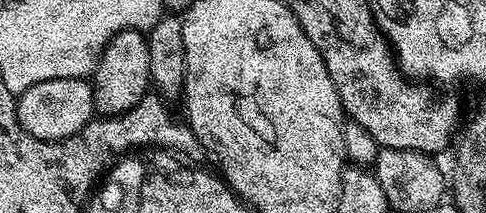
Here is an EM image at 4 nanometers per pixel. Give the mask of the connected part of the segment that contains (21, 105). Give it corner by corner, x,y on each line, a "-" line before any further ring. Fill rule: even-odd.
80,77
32,83
28,91
17,94
16,108
20,127
28,135
41,141
62,142
80,132
95,116
94,87
89,80

